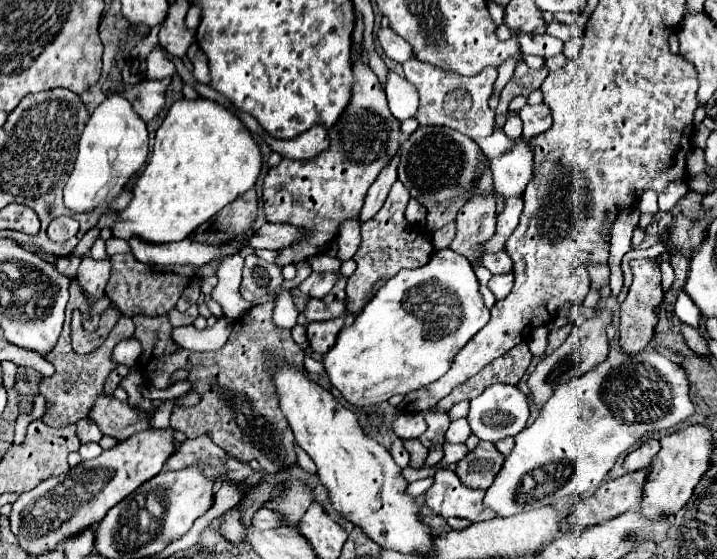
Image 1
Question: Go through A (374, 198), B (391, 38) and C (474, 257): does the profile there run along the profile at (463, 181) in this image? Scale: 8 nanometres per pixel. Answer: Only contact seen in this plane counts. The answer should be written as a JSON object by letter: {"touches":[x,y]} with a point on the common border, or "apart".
{"A":{"touches":[398,166]},"B":"apart","C":{"touches":[461,207]}}

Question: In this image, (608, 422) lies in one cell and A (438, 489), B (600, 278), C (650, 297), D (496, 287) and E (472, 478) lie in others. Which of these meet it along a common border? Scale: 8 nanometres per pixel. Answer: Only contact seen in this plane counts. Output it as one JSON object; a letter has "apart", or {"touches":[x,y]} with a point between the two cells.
{"A":{"touches":[488,506]},"B":"apart","C":{"touches":[630,354]},"D":"apart","E":{"touches":[497,473]}}

